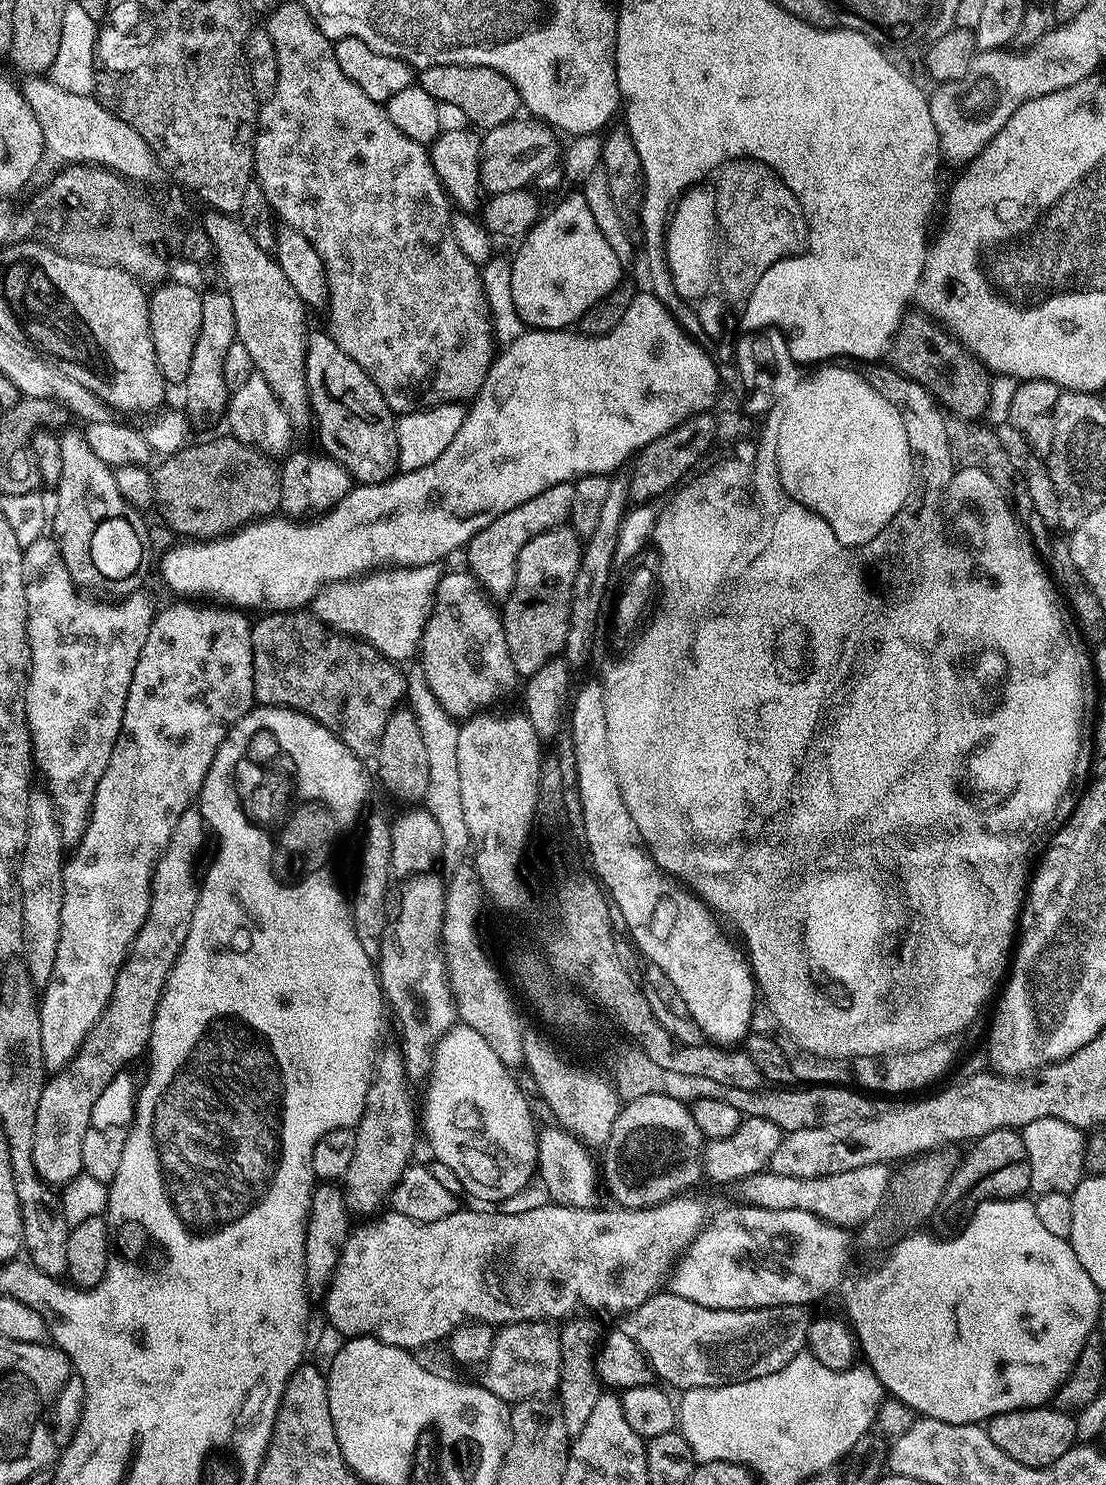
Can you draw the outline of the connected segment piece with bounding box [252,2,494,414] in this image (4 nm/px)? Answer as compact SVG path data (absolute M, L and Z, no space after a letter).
M281 2L266 16L266 27L270 34L270 42L274 42L274 54L278 58L278 78L274 86L274 94L259 105L256 118L256 139L252 142L252 167L254 180L260 184L271 211L283 223L298 230L314 246L318 258L323 261L324 277L327 280L326 305L328 304L328 325L326 331L330 338L378 386L382 398L386 398L388 407L393 413L418 412L426 408L436 408L440 404L458 404L471 402L480 395L480 387L484 385L486 374L494 359L492 340L494 341L494 325L492 314L488 311L488 299L482 286L480 268L458 250L458 242L452 229L453 209L448 209L449 193L440 183L438 174L432 165L432 153L427 147L414 138L406 138L394 122L390 122L388 109L374 98L366 98L346 74L342 74L342 66L338 66L336 49L333 41L320 32L319 26L312 20L311 14L299 2Z

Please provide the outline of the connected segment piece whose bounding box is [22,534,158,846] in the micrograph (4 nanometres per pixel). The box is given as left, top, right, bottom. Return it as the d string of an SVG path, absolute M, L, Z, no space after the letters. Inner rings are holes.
M45 534L42 536L36 537L35 540L31 540L29 544L24 548L24 585L26 586L26 602L28 603L28 655L26 657L27 663L32 663L32 669L28 672L28 680L26 676L26 683L22 688L22 695L24 697L24 717L26 718L26 722L28 723L28 732L32 735L32 755L34 757L34 768L37 773L40 772L42 775L48 779L48 786L46 786L46 792L48 796L51 797L53 810L56 813L56 822L60 828L60 837L64 840L65 845L72 846L75 845L81 838L82 834L86 830L86 826L88 825L88 818L92 815L92 803L94 802L94 794L96 793L96 787L98 786L98 782L102 778L102 774L106 770L106 766L110 762L110 754L114 750L114 746L116 745L116 739L118 738L118 734L120 733L120 727L122 726L122 714L126 710L126 694L130 694L130 682L134 678L134 666L138 662L138 654L142 654L142 646L146 646L146 634L150 634L150 626L152 625L152 620L155 618L156 613L158 611L157 605L152 605L152 600L150 597L144 593L144 590L133 590L127 594L121 595L119 597L120 601L117 604L111 604L108 600L91 600L88 596L79 596L76 591L78 591L78 585L75 580L72 578L72 574L68 567L66 566L66 562L62 558L62 554L60 553L60 546L56 543L55 539L51 535Z

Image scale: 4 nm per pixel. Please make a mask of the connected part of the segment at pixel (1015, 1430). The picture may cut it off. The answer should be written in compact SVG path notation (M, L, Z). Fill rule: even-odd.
M1055 1406L1003 1412L987 1421L986 1431L998 1450L1014 1458L1014 1462L1031 1468L1045 1468L1058 1462L1058 1458L1077 1443L1075 1419Z

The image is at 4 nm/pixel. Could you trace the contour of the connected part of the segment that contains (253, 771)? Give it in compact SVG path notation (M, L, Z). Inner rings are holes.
M248 756L248 760L236 762L228 773L228 792L232 792L236 812L244 816L244 824L256 828L260 840L268 840L268 865L275 869L280 859L289 855L282 843L286 822L296 808L304 805L298 800L296 756Z

